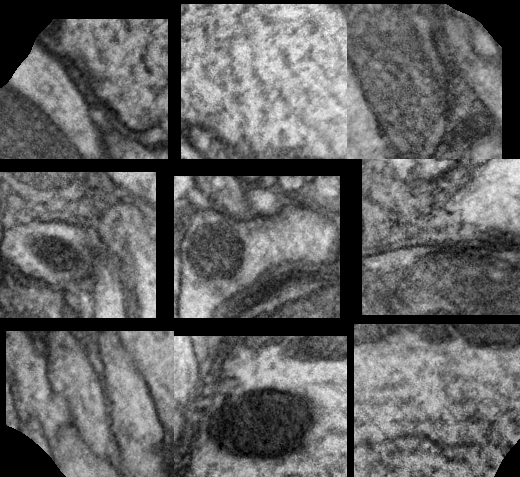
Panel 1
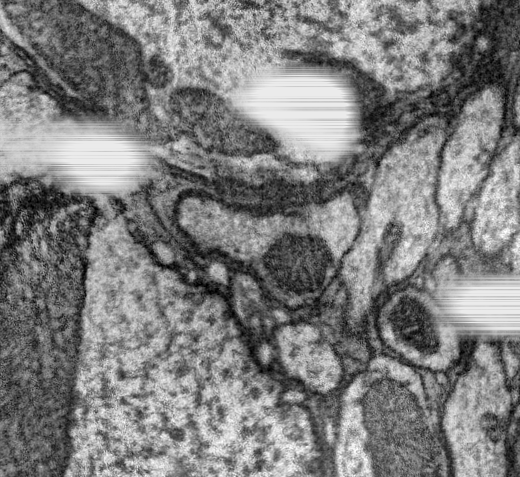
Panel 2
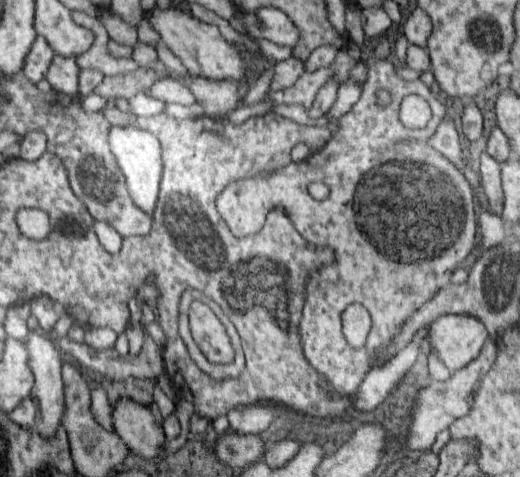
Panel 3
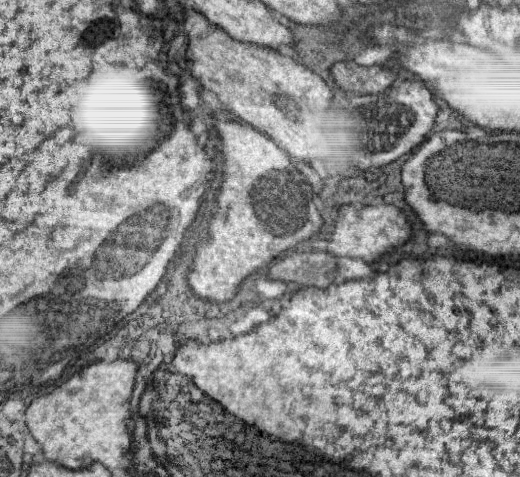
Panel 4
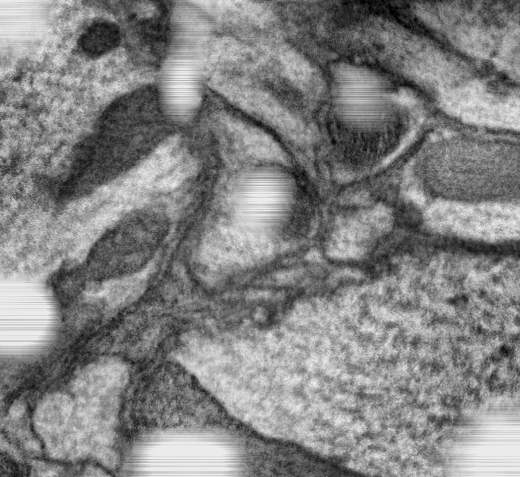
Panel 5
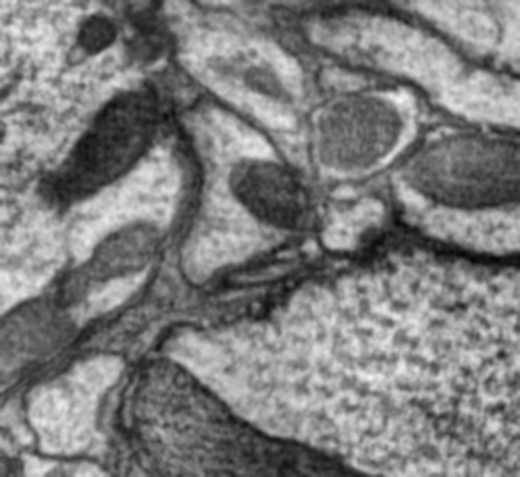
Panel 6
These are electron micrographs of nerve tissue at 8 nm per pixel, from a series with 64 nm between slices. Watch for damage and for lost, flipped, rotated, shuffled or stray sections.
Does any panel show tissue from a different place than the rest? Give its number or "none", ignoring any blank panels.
3

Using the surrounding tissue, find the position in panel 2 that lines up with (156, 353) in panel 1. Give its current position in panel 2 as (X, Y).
(409, 213)

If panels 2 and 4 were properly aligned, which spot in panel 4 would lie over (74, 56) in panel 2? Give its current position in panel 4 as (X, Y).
(25, 359)

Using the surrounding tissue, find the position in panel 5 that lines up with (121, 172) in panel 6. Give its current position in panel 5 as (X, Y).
(120, 170)

